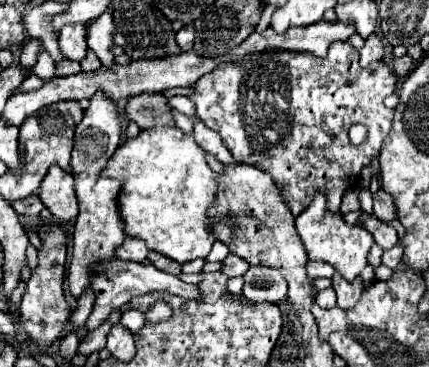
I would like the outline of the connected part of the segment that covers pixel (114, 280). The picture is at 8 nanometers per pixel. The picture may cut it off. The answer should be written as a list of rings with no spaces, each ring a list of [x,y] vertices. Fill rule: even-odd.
[[[111,258],[107,262],[99,262],[93,266],[93,274],[91,274],[91,288],[97,296],[93,312],[89,314],[85,326],[89,330],[95,330],[103,320],[109,318],[109,314],[121,306],[125,306],[133,296],[137,294],[145,294],[145,292],[153,292],[153,290],[165,290],[171,294],[179,294],[183,298],[197,298],[199,290],[193,284],[185,284],[181,282],[177,276],[167,274],[157,270],[153,264],[141,264],[141,262],[127,262],[127,260],[119,260],[119,258]]]

